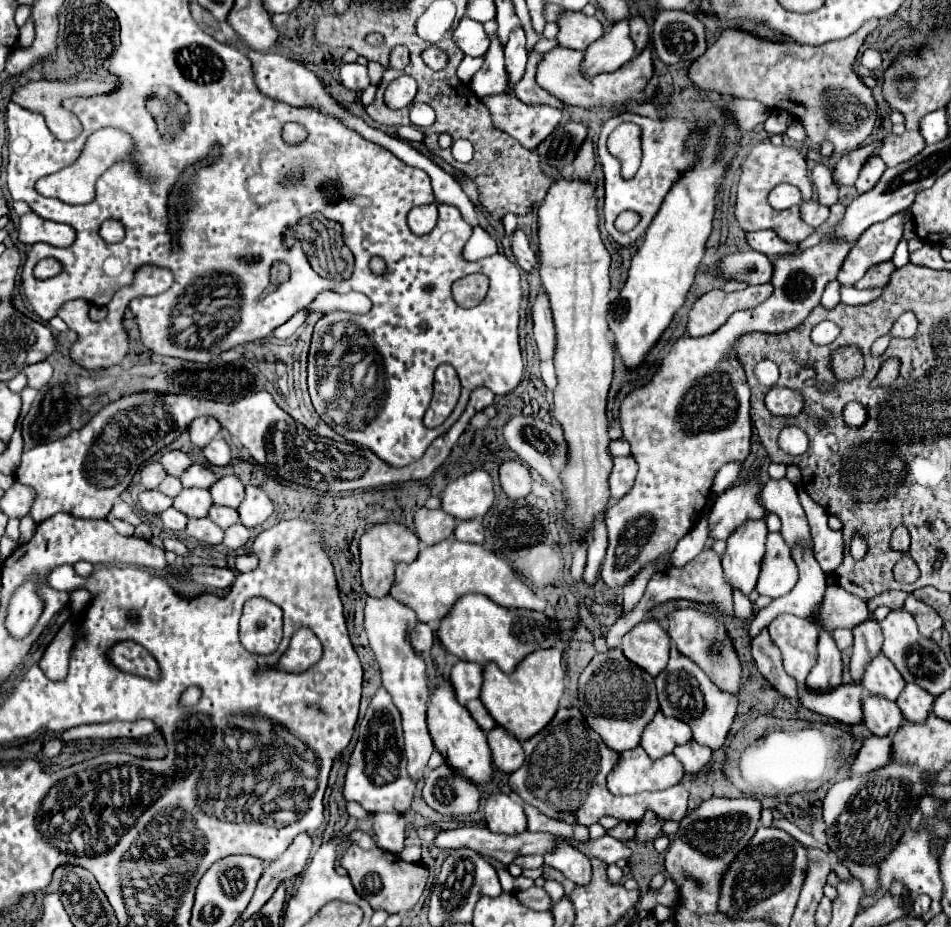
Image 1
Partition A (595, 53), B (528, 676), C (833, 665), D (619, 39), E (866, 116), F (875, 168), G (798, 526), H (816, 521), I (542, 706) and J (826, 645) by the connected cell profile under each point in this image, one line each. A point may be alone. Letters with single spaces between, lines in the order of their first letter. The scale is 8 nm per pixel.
A D
B I
C J
E
F
G
H

